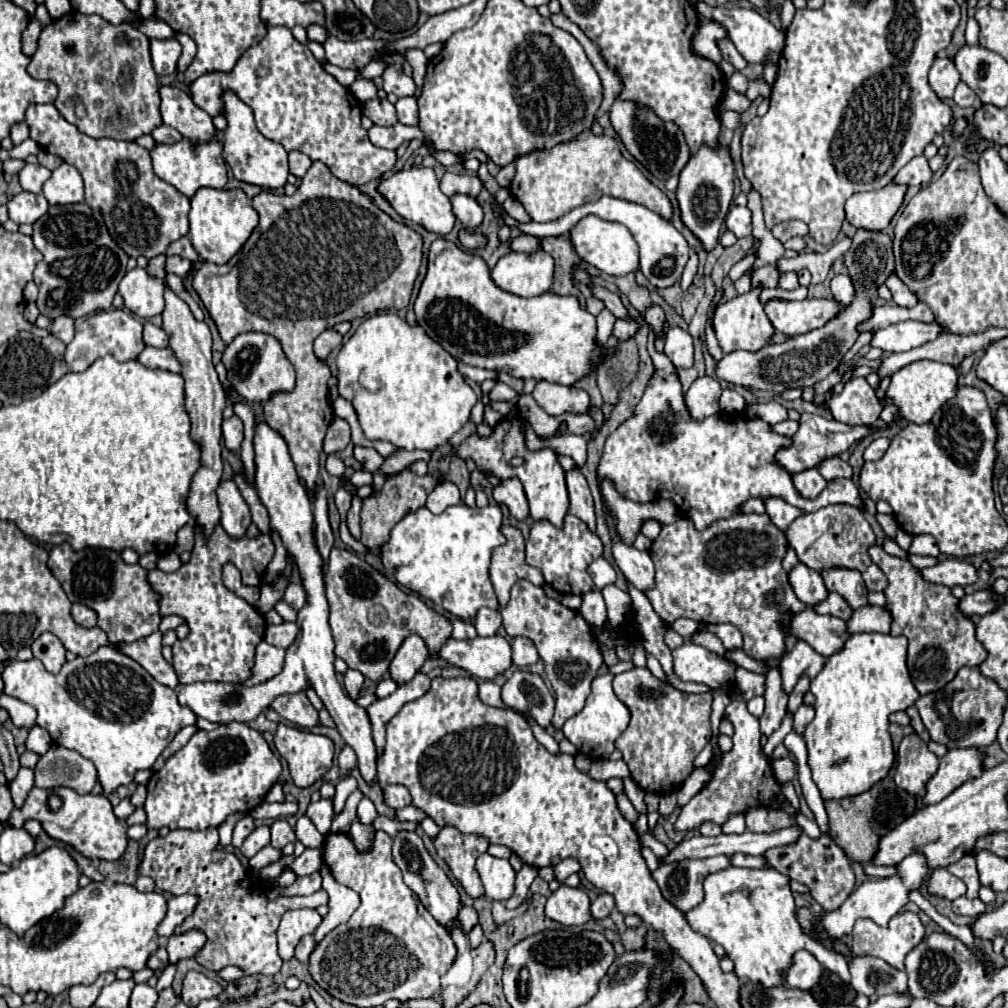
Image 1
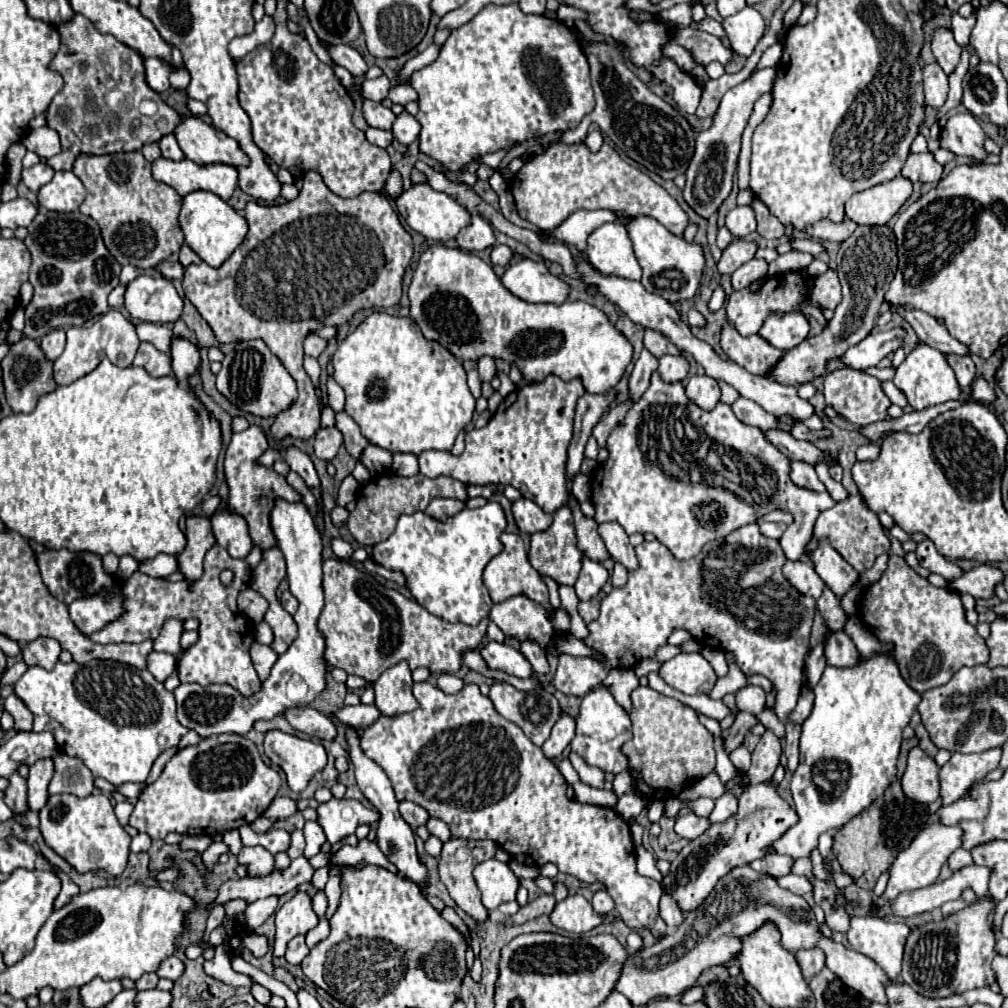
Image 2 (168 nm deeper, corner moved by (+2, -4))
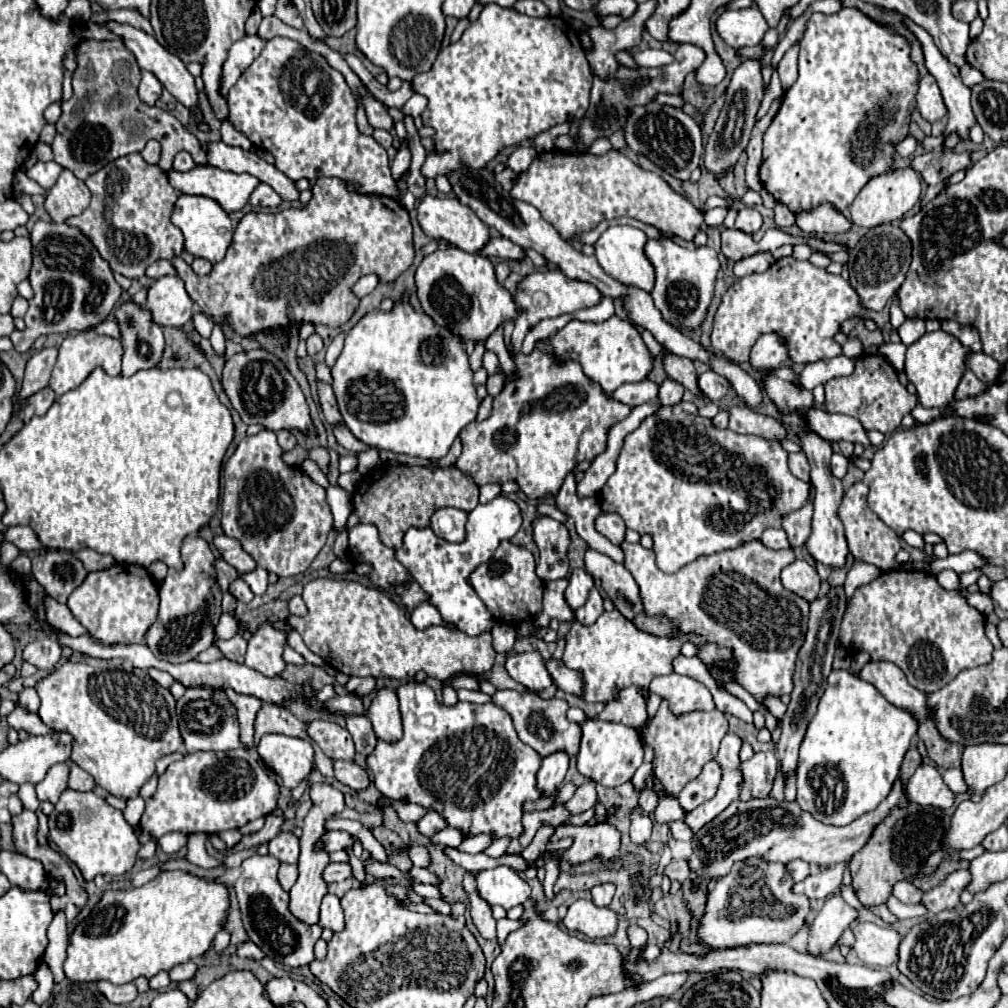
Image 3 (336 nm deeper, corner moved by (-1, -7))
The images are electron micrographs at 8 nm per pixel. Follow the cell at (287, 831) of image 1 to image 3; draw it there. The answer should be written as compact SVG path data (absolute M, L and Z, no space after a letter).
M279 833L269 845L269 855L277 857L281 863L297 863L299 859L299 839L291 833Z

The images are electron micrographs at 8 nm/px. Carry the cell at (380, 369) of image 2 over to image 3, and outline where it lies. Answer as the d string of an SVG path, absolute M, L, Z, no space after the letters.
M397 303L393 307L393 311L385 313L385 311L373 311L367 313L345 337L345 347L335 363L335 367L331 369L333 373L333 391L339 403L339 411L343 415L343 423L347 425L347 429L365 445L373 447L373 449L387 449L393 453L405 453L411 457L423 457L423 459L441 459L447 455L447 451L451 449L455 437L459 435L459 431L463 427L467 427L471 421L475 421L477 417L477 409L479 409L479 399L475 393L475 385L473 385L473 371L469 369L467 363L467 353L461 341L455 341L455 337L451 337L451 333L447 333L447 329L439 329L427 315L423 313L415 313L413 307L409 303Z

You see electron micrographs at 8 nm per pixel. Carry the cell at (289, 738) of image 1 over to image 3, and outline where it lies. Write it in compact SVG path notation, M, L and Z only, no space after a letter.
M287 735L261 737L257 753L289 789L297 787L311 773L315 761L315 751L309 741Z

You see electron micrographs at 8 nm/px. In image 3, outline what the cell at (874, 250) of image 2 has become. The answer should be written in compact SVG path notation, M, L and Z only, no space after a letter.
M887 223L867 231L849 251L849 263L847 263L849 283L861 299L861 307L881 311L903 283L909 263L911 263L911 241L907 241L907 235L897 225Z

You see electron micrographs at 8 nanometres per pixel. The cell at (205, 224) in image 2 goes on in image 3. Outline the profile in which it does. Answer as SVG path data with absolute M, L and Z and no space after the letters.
M181 195L171 213L171 221L181 229L183 237L185 237L185 249L193 257L201 257L211 263L219 263L225 257L225 253L233 241L233 223L229 219L229 215L223 211L223 207L217 201L213 201L209 197Z

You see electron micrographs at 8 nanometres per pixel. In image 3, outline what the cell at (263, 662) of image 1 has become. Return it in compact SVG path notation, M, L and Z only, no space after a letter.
M263 623L249 639L245 665L263 673L265 677L277 677L285 667L285 661L281 657L283 645L287 643L285 637L287 635L283 631L277 631L269 623Z

